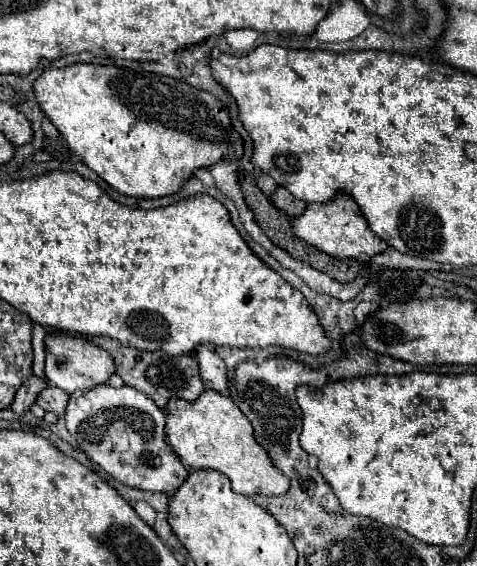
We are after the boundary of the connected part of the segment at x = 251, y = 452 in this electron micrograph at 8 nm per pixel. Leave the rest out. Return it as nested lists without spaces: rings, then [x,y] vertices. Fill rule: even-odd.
[[[206,389],[194,403],[172,399],[166,415],[166,441],[186,467],[214,469],[228,475],[232,489],[240,495],[284,495],[290,489],[290,479],[272,465],[270,455],[256,441],[246,415],[224,393]]]

